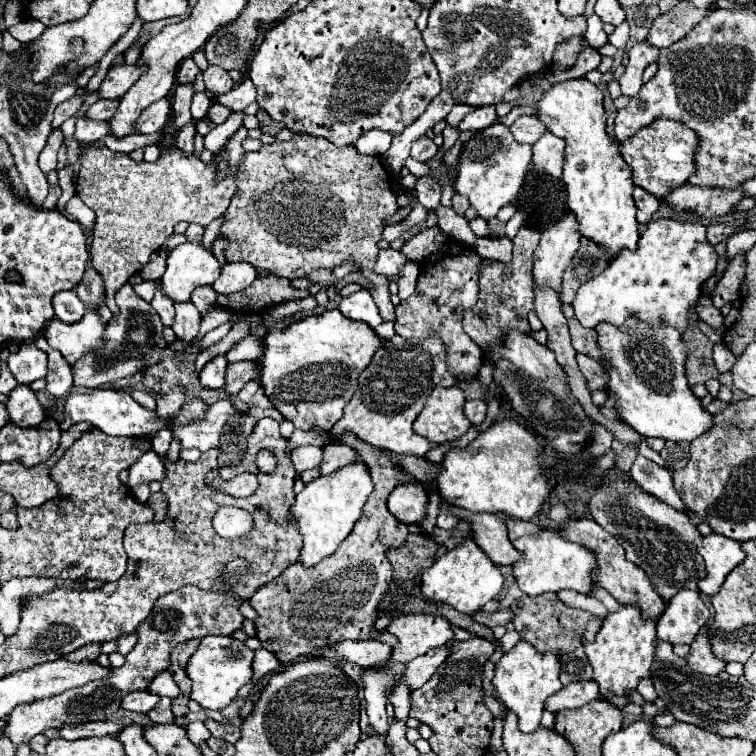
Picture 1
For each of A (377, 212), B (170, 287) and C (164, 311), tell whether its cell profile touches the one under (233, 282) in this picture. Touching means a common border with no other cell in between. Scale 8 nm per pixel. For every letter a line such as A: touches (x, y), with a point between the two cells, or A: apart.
A: touches (246, 262)
B: touches (217, 277)
C: apart

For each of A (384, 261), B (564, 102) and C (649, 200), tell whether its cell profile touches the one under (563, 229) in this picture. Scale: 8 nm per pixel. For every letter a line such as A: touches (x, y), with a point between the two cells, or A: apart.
A: apart
B: touches (577, 222)
C: apart

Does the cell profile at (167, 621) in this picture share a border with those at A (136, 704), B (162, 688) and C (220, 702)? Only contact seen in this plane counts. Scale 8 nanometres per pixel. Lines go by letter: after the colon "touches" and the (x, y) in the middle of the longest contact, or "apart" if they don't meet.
A: touches (128, 692)
B: touches (154, 676)
C: touches (216, 634)

